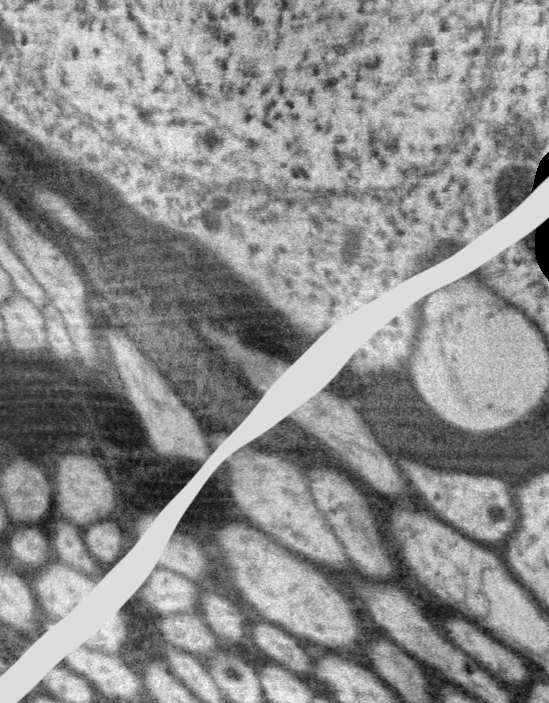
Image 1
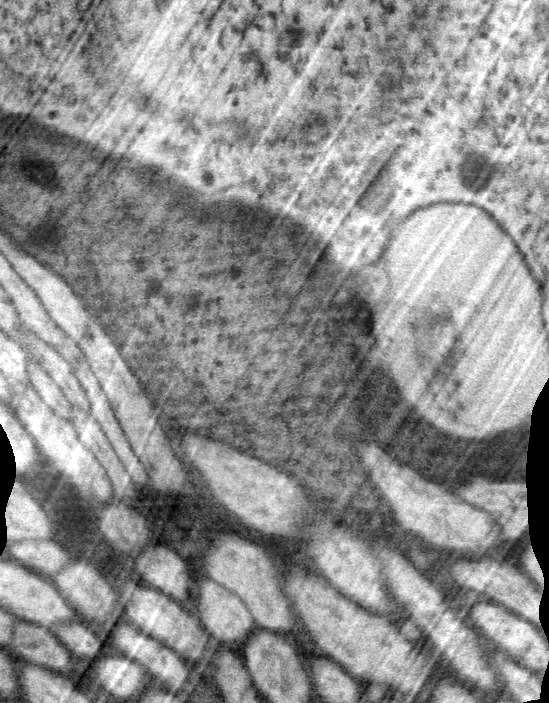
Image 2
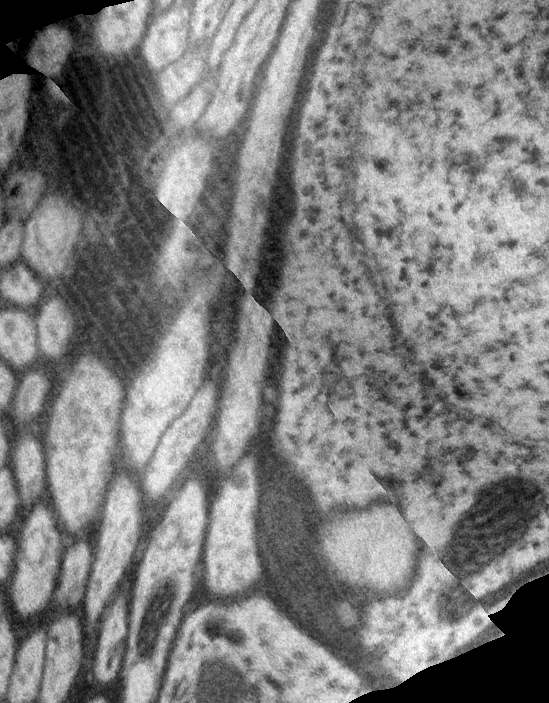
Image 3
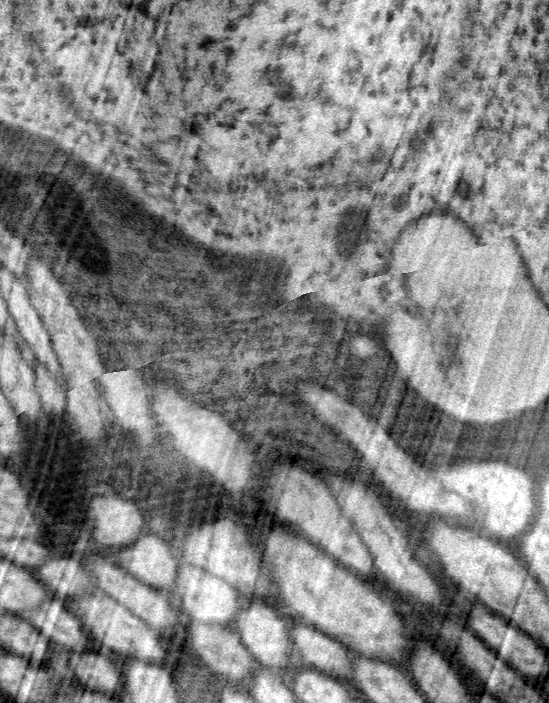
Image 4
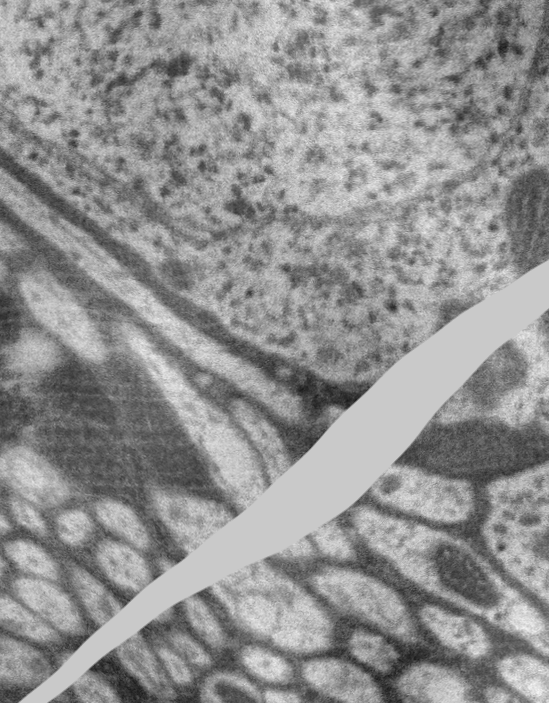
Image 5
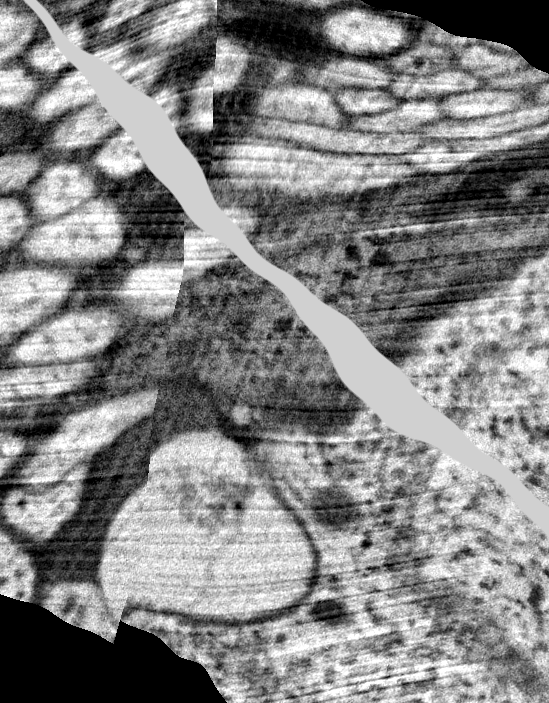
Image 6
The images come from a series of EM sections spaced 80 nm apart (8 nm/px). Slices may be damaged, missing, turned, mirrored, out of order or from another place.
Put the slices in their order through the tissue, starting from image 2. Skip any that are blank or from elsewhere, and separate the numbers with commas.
2, 6, 4, 1, 3, 5

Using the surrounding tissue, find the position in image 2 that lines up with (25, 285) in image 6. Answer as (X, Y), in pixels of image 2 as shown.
(300, 605)

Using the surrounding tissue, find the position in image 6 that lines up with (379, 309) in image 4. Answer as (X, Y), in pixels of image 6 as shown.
(248, 448)

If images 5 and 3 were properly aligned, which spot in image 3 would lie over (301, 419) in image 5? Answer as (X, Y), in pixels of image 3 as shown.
(232, 430)

